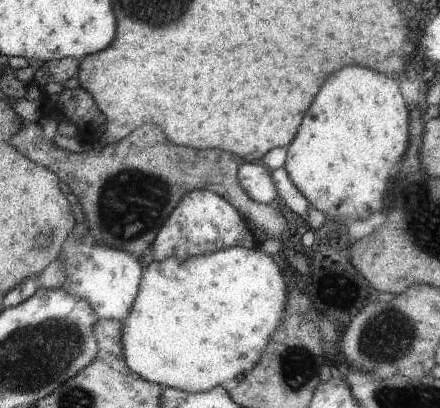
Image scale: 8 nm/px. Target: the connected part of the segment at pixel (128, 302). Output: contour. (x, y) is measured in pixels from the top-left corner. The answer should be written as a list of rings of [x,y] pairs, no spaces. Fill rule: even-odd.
[[[88,237],[68,240],[67,243],[68,247],[62,253],[67,271],[66,290],[89,300],[100,318],[123,322],[129,317],[139,294],[138,285],[141,285],[142,279],[140,263],[122,249],[98,245],[94,239],[88,243]]]

